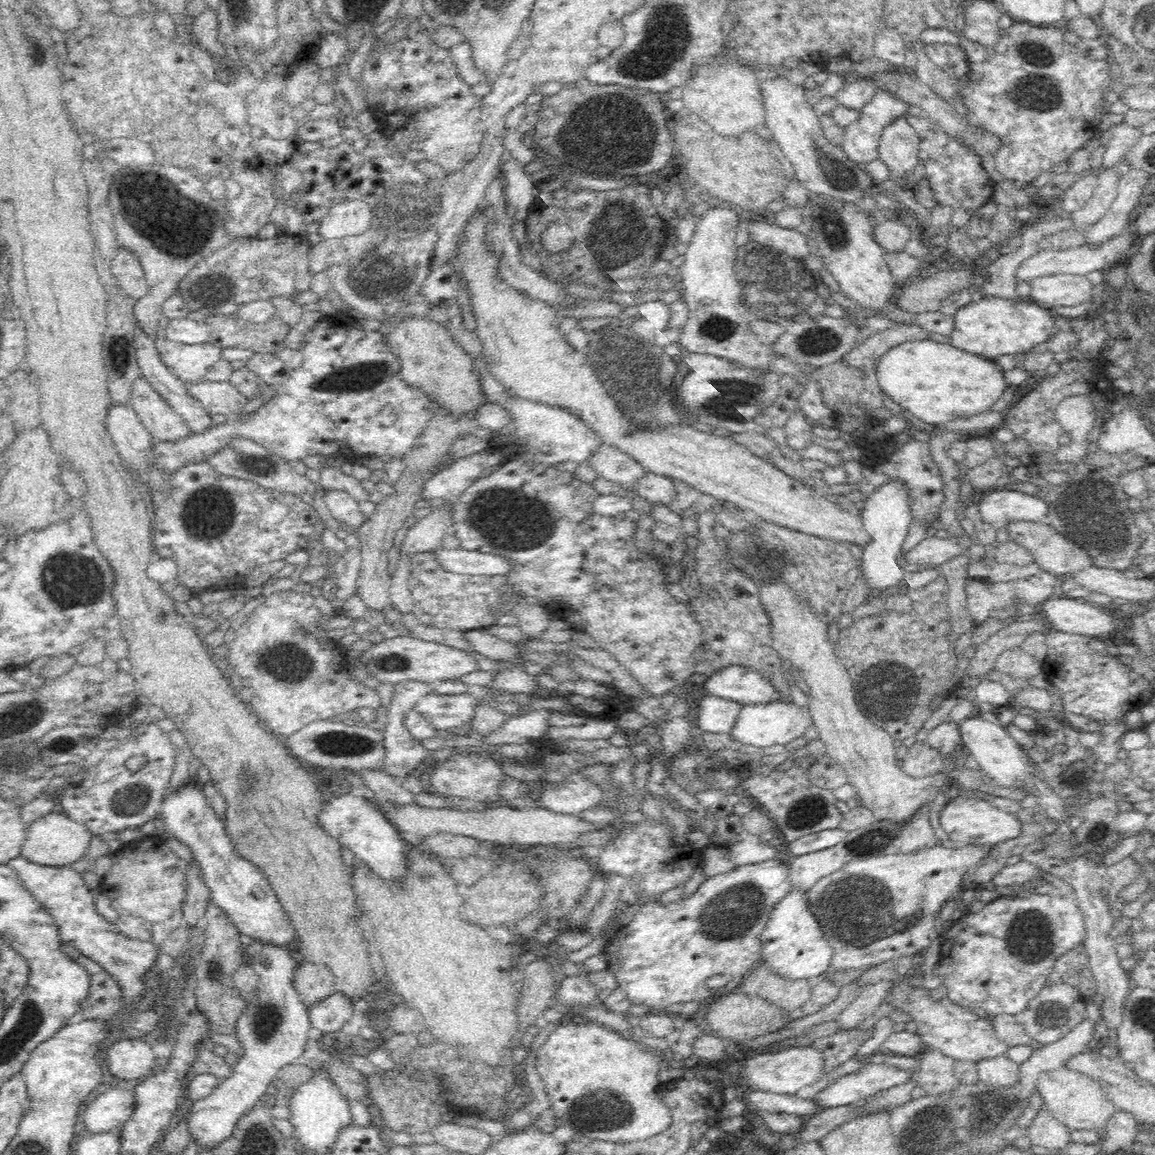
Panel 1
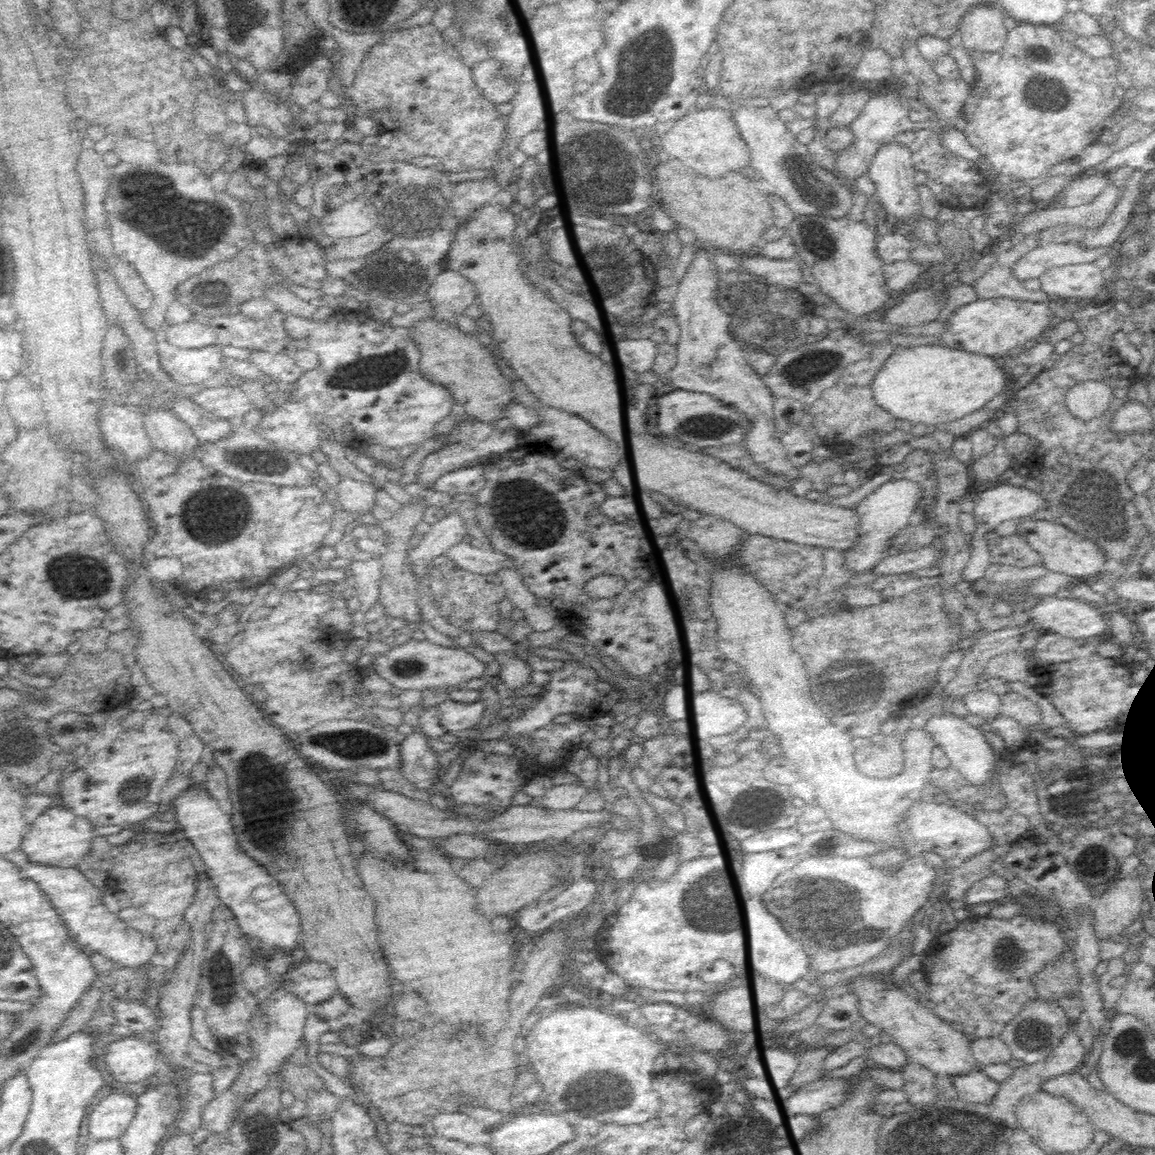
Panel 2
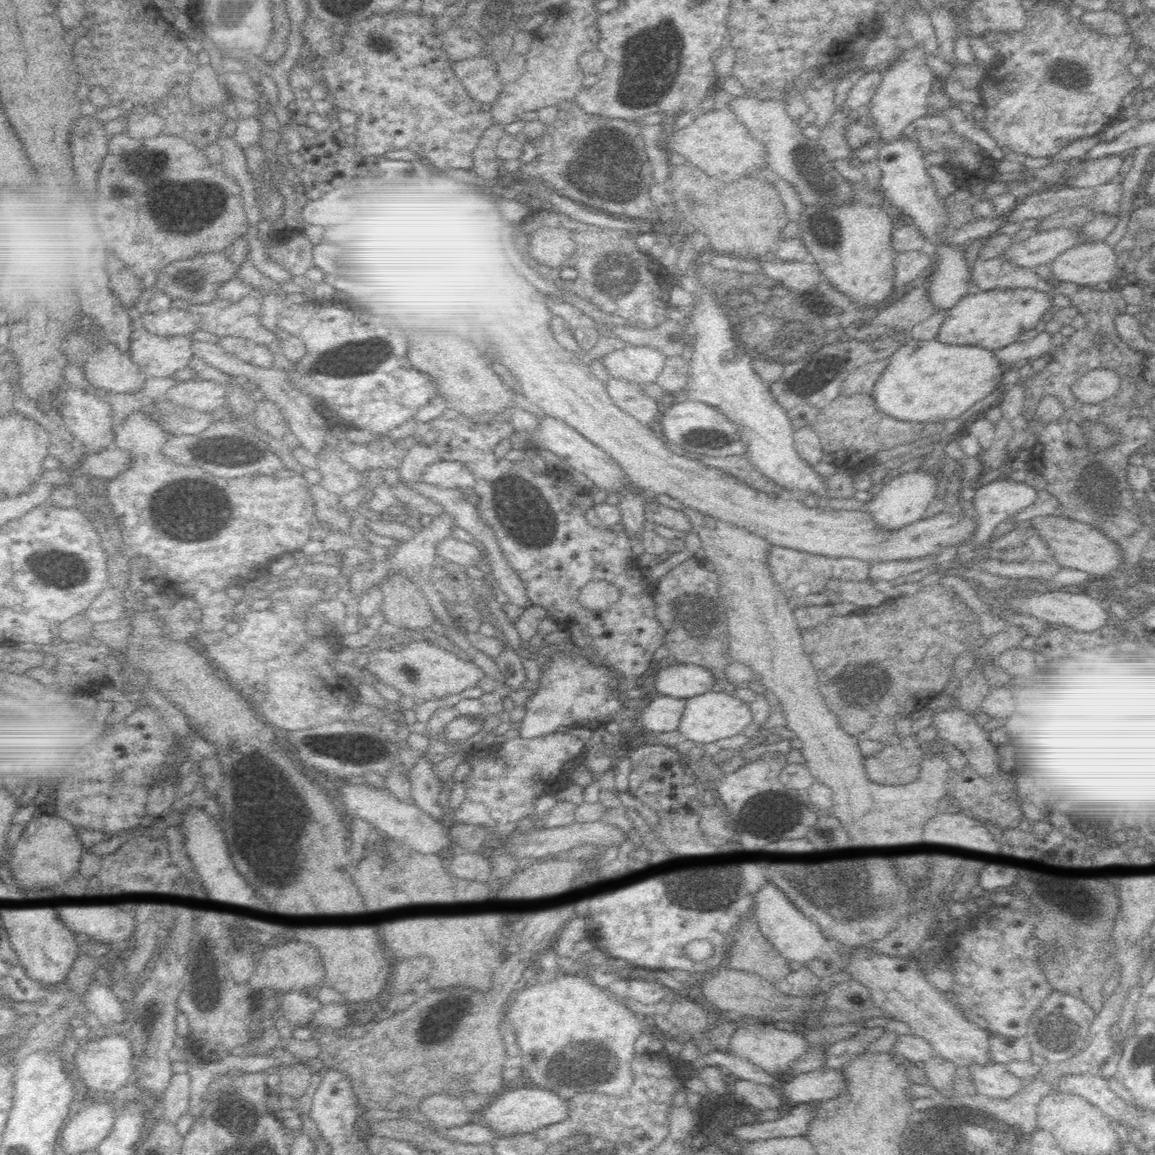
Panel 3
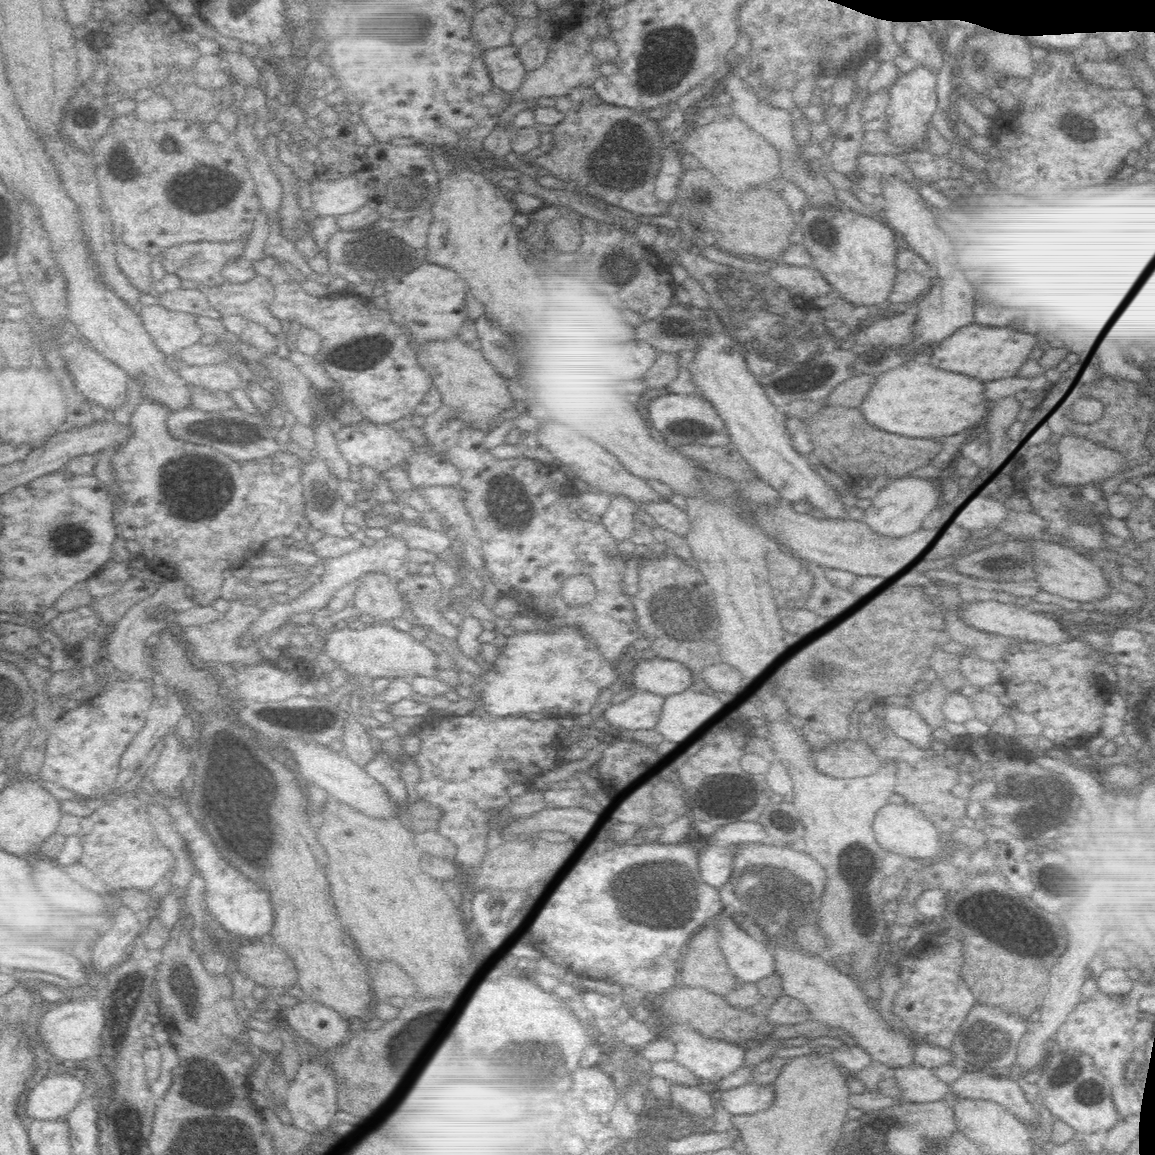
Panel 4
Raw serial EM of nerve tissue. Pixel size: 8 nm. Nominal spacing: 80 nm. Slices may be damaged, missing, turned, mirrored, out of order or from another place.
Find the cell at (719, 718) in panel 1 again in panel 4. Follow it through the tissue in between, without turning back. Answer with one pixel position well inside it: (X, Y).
(642, 711)

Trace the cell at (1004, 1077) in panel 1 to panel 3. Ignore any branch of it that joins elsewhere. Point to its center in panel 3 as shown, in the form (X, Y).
(995, 1082)

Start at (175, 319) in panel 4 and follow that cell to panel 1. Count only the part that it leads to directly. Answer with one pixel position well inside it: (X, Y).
(191, 363)

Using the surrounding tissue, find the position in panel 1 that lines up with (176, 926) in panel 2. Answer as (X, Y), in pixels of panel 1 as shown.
(169, 927)

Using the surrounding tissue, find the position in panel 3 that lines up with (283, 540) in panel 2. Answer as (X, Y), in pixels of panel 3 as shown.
(269, 534)

